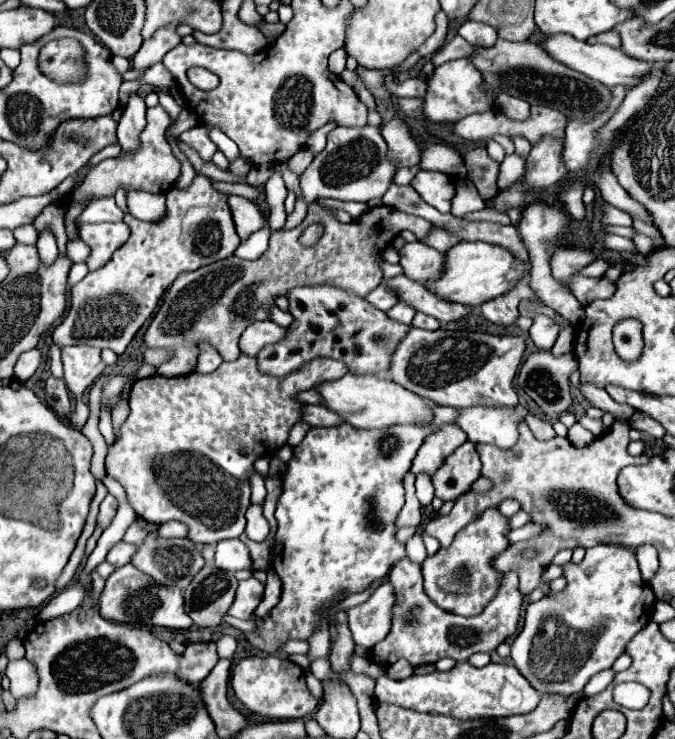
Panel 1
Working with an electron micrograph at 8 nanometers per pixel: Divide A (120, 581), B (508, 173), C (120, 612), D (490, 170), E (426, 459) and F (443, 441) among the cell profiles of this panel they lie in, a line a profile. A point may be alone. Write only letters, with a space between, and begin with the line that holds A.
A C
B
D
E F

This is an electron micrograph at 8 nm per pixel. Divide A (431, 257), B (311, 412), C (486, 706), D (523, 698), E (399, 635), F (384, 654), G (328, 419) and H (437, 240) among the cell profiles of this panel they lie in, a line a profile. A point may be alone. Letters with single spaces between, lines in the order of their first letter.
A
B G
C D
E F
H

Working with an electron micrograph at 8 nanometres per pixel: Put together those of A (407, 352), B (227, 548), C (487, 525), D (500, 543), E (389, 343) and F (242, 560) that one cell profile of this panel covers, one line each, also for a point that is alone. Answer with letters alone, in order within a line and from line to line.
A
B F
C D
E

